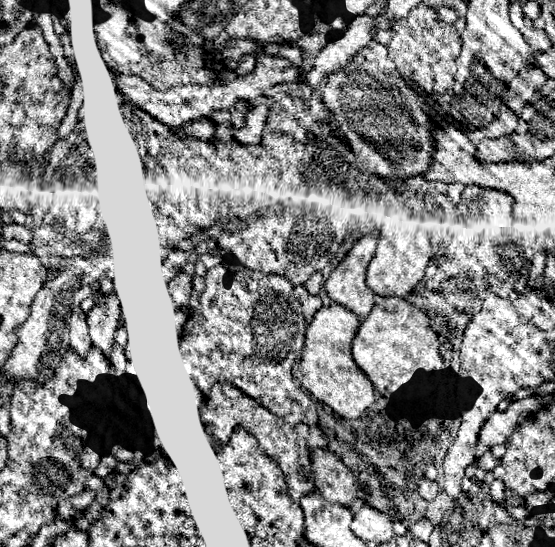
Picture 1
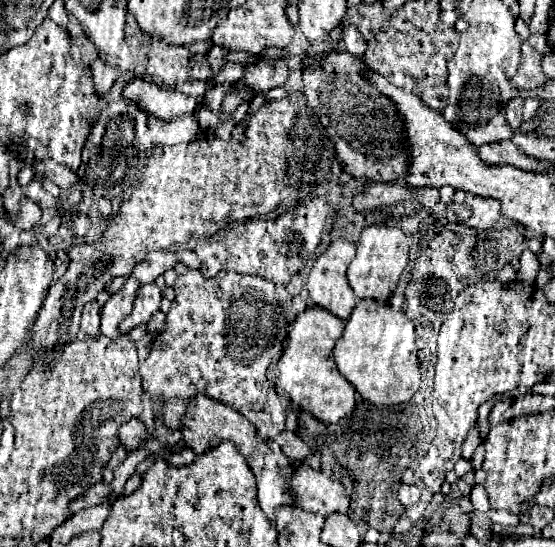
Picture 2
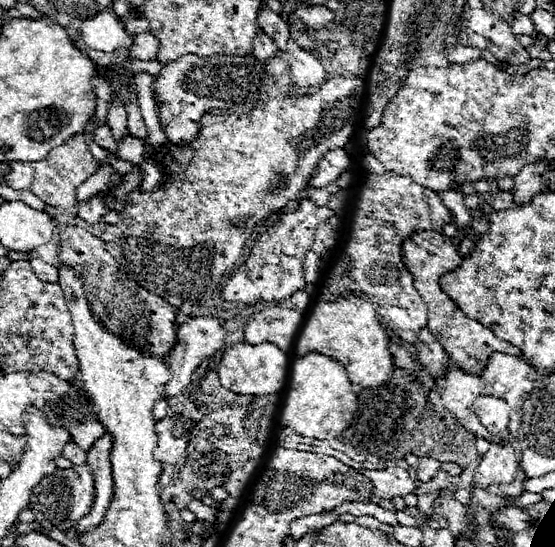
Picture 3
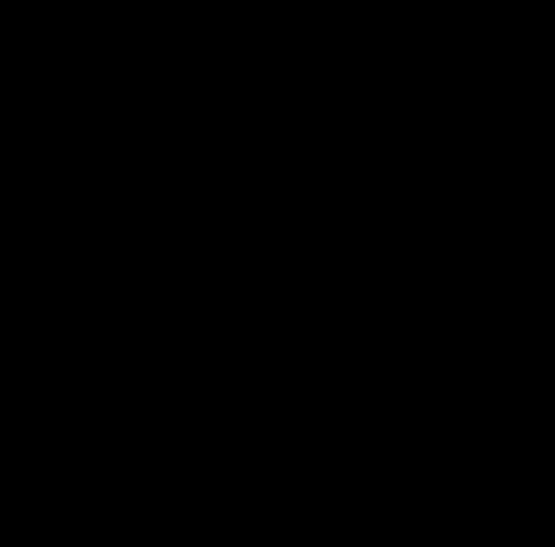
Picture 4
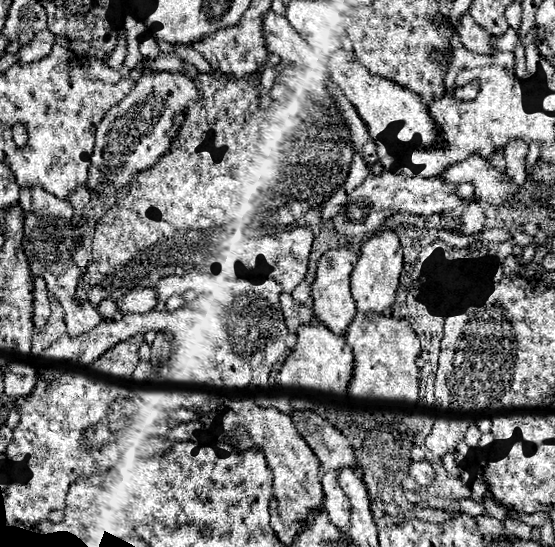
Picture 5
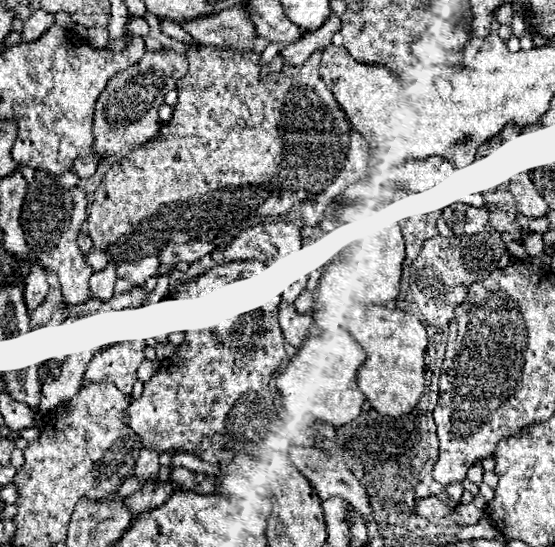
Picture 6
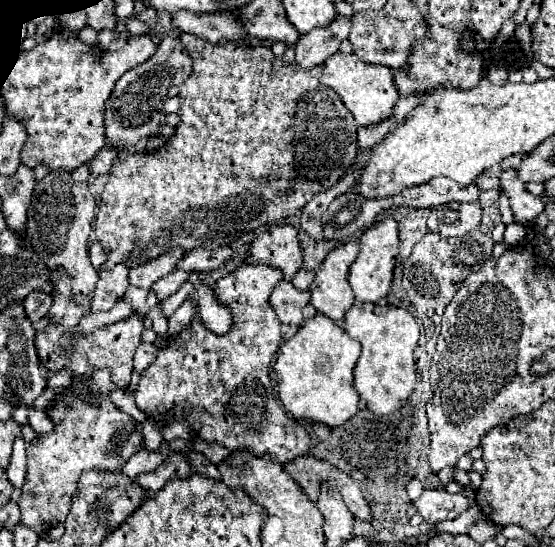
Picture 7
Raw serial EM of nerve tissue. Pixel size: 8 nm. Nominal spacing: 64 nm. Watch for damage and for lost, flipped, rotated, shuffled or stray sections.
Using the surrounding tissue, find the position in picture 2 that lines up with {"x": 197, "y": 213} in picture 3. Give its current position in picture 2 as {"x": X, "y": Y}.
{"x": 248, "y": 167}

